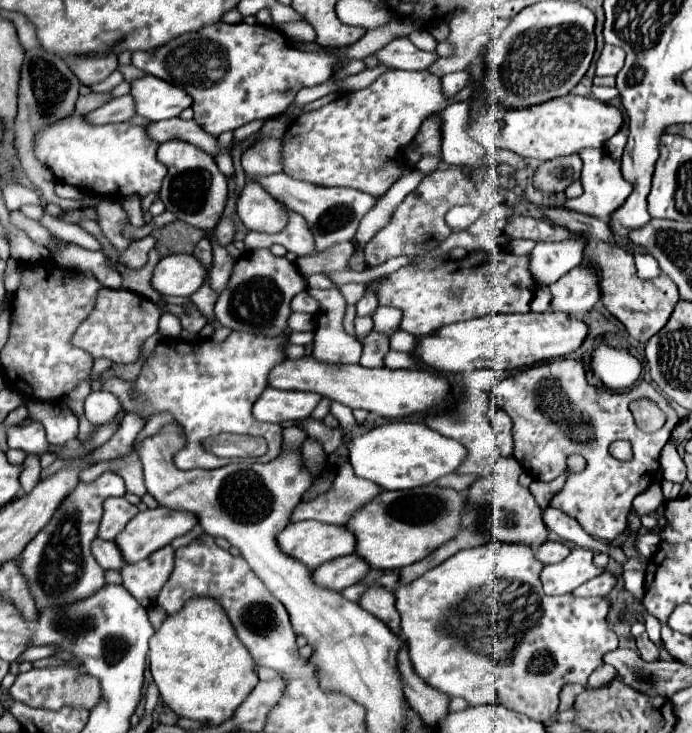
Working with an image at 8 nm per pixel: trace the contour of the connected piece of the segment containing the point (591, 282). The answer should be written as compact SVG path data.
M586 264L570 270L564 278L560 278L560 282L550 286L550 310L564 312L570 318L584 318L584 314L588 314L600 298L596 276L596 270Z

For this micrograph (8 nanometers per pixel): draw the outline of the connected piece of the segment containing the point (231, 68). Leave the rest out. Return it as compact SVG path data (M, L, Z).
M216 22L210 26L202 26L196 32L182 34L168 44L154 48L154 50L138 50L132 52L132 64L146 74L152 74L160 80L166 80L174 86L180 86L192 96L192 110L194 110L194 122L208 134L220 136L222 132L236 130L256 118L274 118L280 116L288 104L294 102L298 90L302 86L316 86L326 82L332 76L332 66L340 58L328 56L324 52L300 52L292 44L288 46L288 40L282 32L276 28L260 26L260 24L224 24Z

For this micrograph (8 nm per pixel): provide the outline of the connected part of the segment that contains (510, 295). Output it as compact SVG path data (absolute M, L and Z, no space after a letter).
M482 252L478 254L468 254L462 260L454 260L448 258L444 266L432 270L432 272L418 272L412 266L404 266L400 270L396 270L390 276L384 276L378 284L378 302L382 306L394 306L398 310L402 310L402 320L400 320L400 328L414 334L414 336L426 336L432 334L434 330L452 324L452 322L462 322L462 320L470 320L470 318L480 318L480 316L488 316L488 314L524 314L530 312L530 300L534 296L534 280L528 272L528 256L512 256L512 254L504 254L502 258L494 258L492 262L482 262Z

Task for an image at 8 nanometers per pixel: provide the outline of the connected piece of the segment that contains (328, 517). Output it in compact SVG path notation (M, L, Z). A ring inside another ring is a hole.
M350 464L338 468L332 490L320 494L310 502L300 502L294 508L292 522L296 520L318 520L324 524L340 524L344 526L350 514L362 508L380 492L380 486L372 482L364 482L364 478L356 478Z

